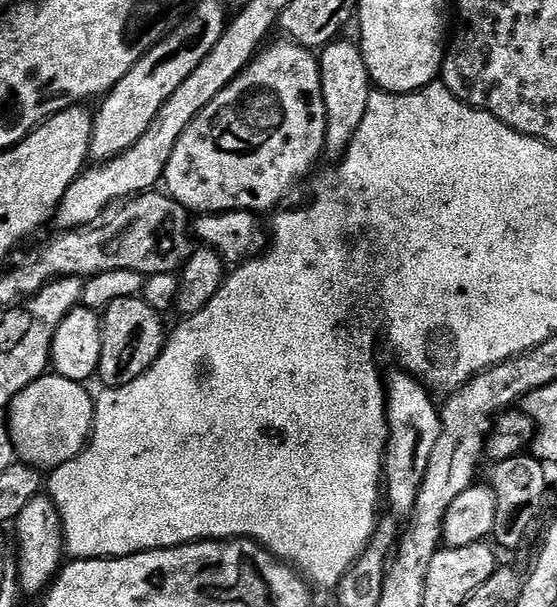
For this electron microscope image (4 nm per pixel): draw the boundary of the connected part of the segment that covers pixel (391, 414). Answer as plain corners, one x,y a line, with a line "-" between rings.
394,368
393,374
384,378
385,418
389,424
389,441
385,445
385,463
383,466
383,497
394,514
401,519
413,516
415,501
419,499
419,489
427,476
427,463
431,463
431,454
435,443
439,443
441,434
441,414
438,402
433,402
434,394
412,373

